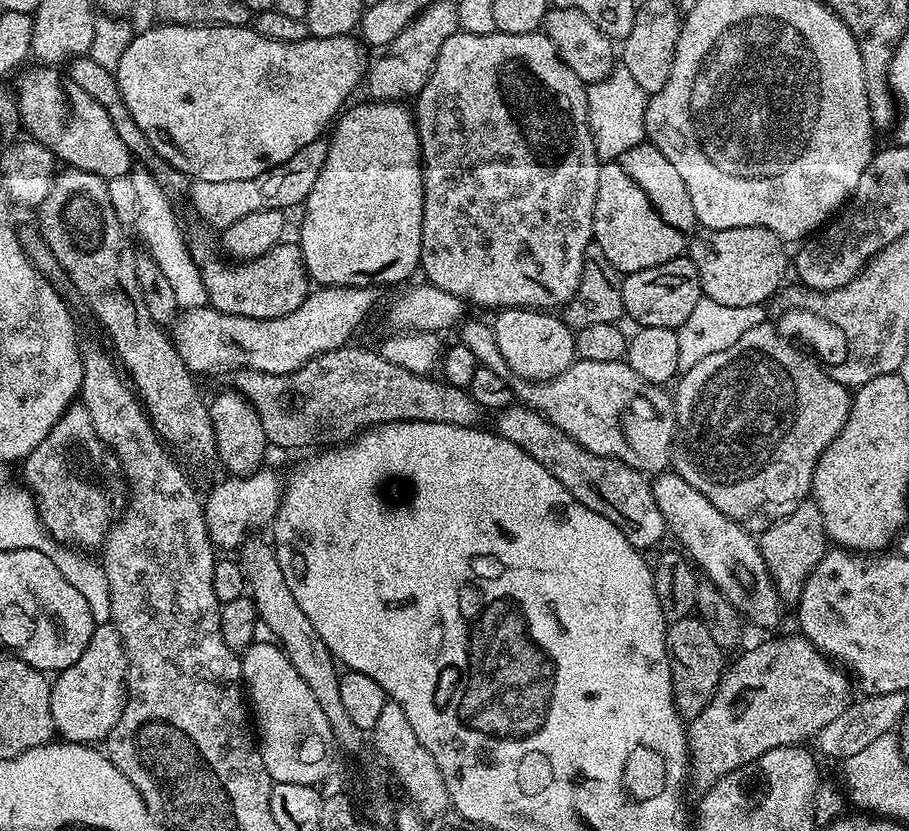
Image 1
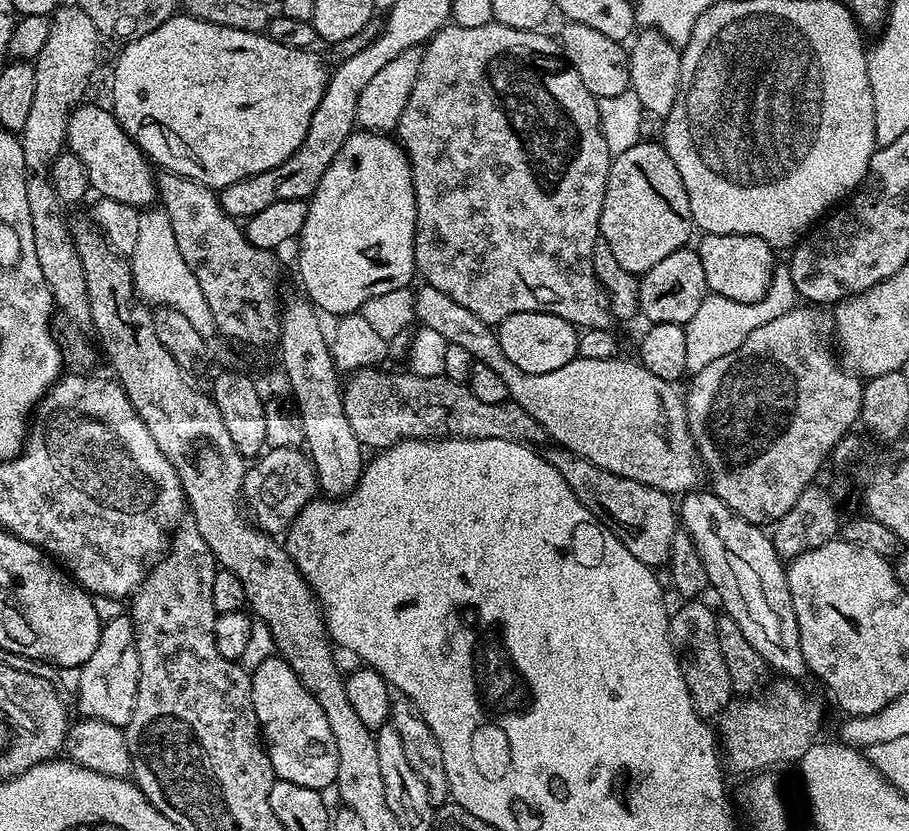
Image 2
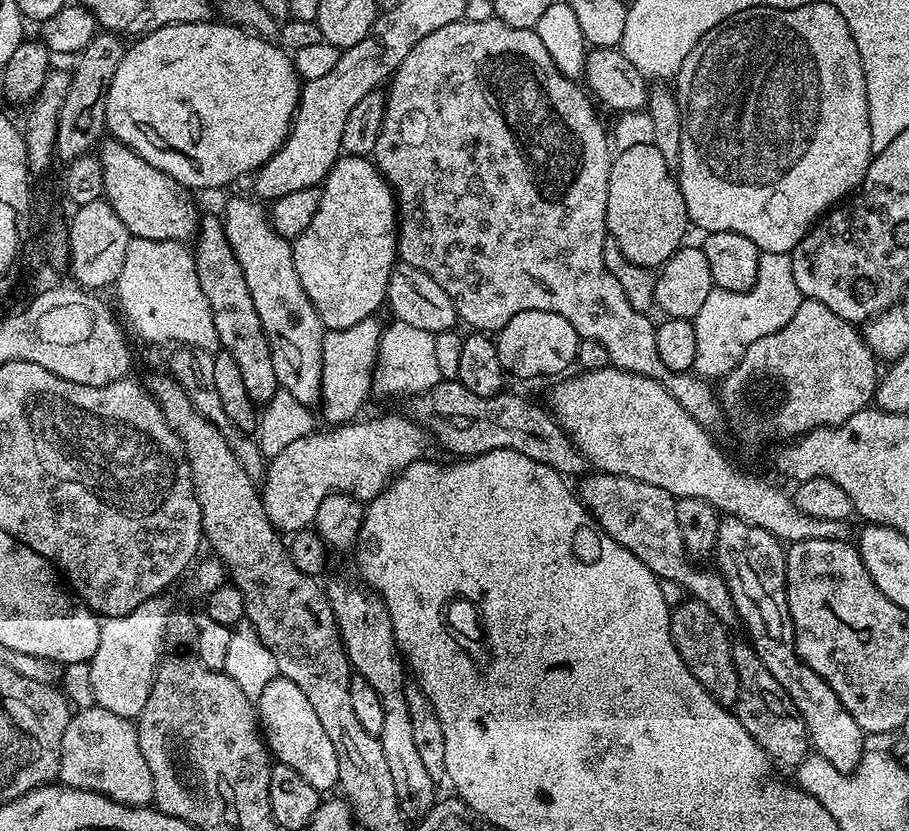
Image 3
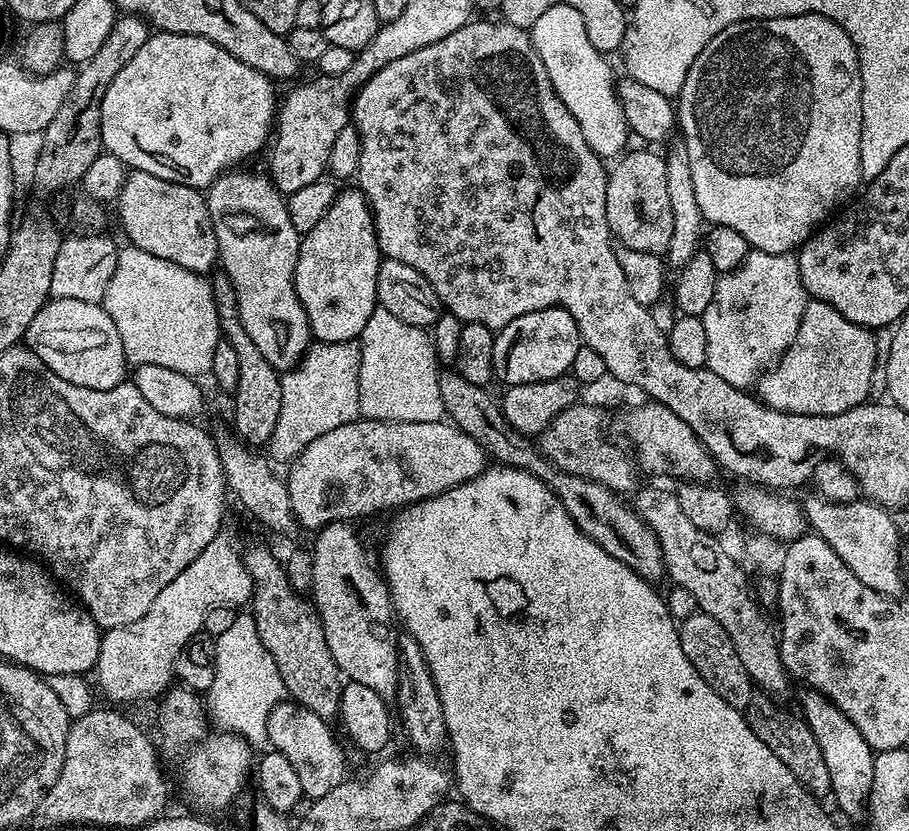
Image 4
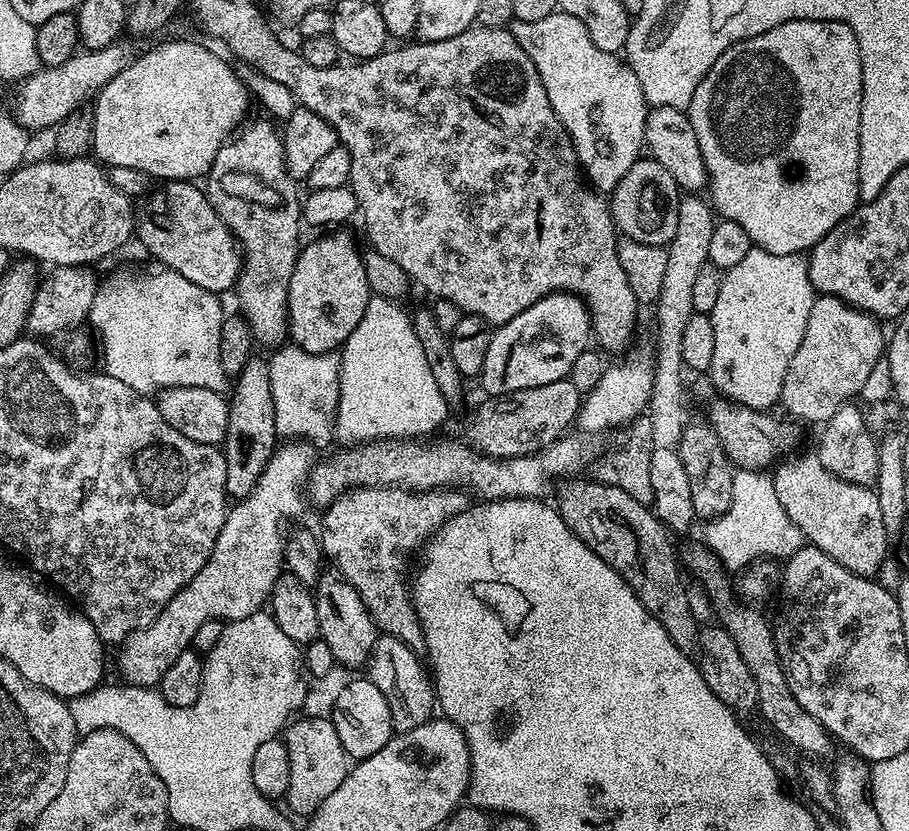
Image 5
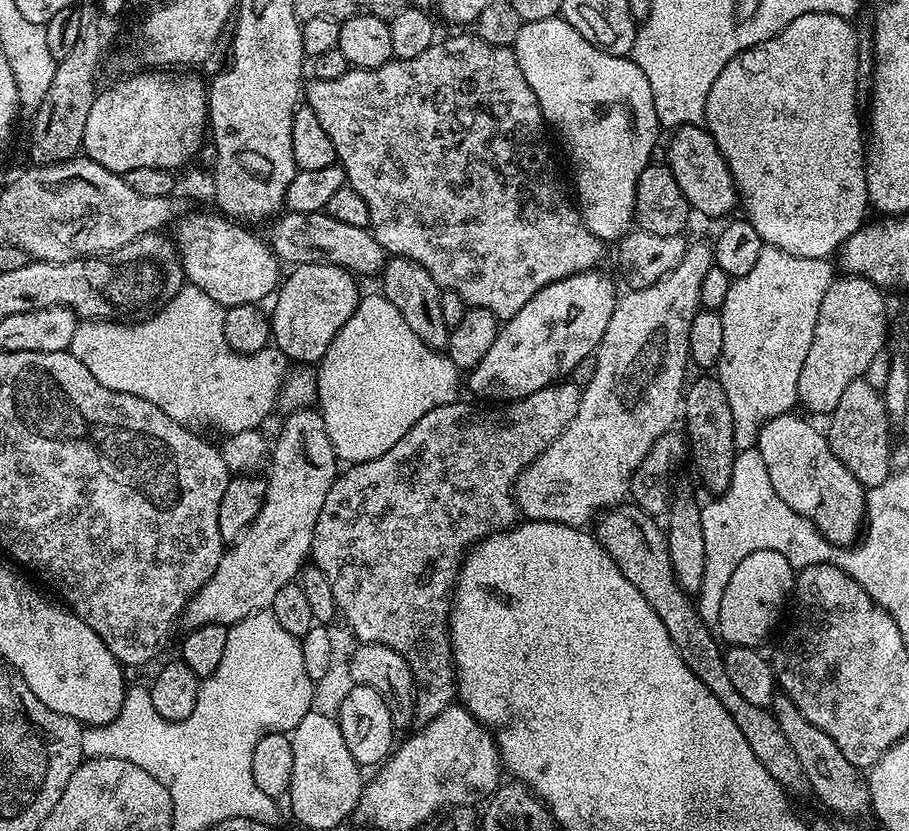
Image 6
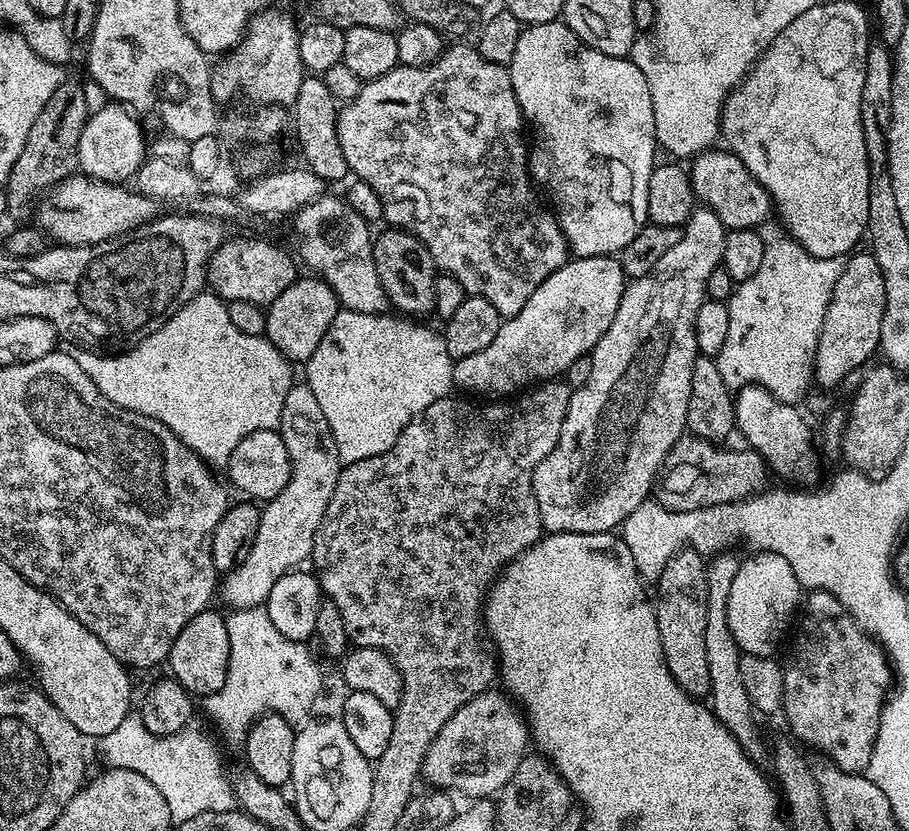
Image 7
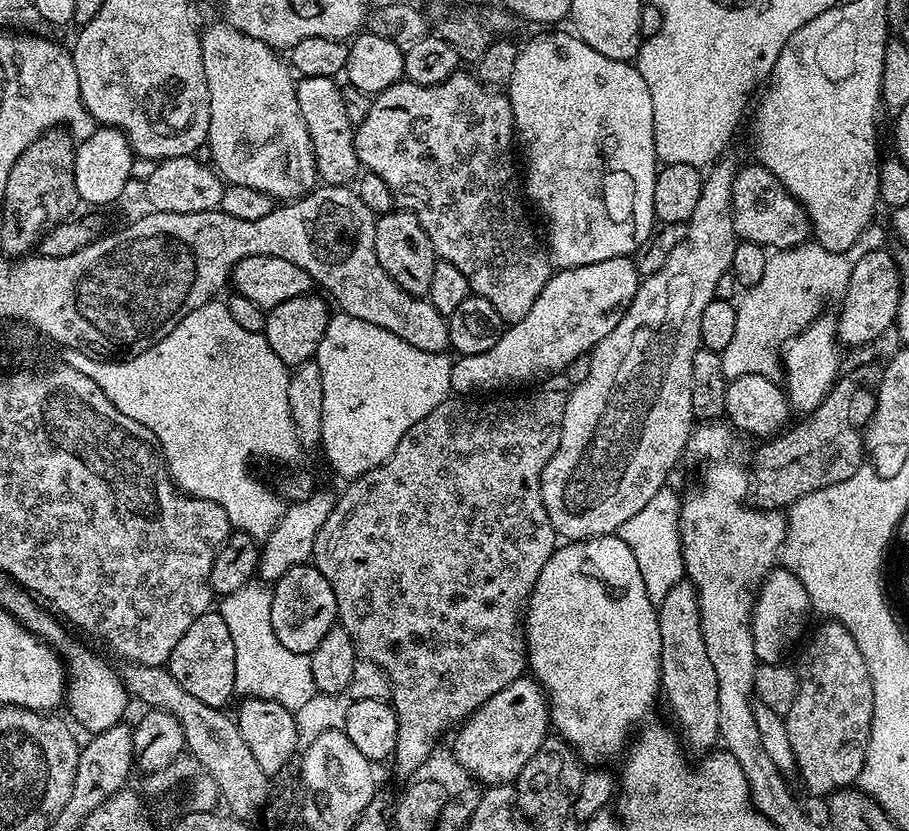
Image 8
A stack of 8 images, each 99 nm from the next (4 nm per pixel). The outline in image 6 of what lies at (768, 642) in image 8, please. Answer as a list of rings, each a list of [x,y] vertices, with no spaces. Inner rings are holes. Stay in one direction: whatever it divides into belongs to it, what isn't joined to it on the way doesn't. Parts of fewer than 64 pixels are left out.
[[[754,550],[754,554],[746,554],[734,574],[730,574],[730,582],[726,582],[726,590],[720,596],[716,609],[719,639],[737,648],[760,646],[771,634],[784,608],[784,599],[793,595],[796,577],[790,562],[778,550]]]

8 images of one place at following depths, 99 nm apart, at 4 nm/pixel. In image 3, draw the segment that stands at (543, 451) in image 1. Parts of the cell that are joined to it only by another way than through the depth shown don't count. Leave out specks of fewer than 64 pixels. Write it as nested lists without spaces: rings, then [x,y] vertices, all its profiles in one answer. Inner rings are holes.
[[[597,470],[591,474],[579,481],[578,495],[600,531],[614,538],[614,542],[626,546],[626,550],[630,550],[638,562],[645,564],[657,580],[673,580],[691,599],[702,601],[710,611],[715,612],[724,625],[735,625],[738,620],[736,603],[724,577],[711,567],[704,568],[708,566],[701,566],[688,555],[682,542],[682,530],[678,530],[675,496],[659,486],[647,485],[634,478]]]

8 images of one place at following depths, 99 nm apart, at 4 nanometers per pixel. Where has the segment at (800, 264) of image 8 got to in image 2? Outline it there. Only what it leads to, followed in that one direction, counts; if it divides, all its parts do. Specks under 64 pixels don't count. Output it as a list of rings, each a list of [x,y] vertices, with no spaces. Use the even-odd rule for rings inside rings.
[[[780,266],[773,271],[772,281],[766,294],[758,302],[734,302],[730,298],[722,298],[708,294],[702,306],[695,311],[694,318],[684,325],[686,334],[686,373],[695,374],[706,370],[710,362],[717,358],[726,358],[726,354],[734,354],[758,326],[766,326],[766,322],[774,318],[782,318],[790,309],[797,307],[796,287],[790,278],[790,270]]]

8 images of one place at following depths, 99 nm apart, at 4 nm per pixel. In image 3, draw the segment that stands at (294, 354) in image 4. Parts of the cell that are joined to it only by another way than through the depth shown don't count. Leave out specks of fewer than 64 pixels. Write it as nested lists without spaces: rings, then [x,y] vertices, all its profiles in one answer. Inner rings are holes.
[[[236,196],[225,206],[224,212],[222,211],[224,233],[238,258],[238,266],[242,266],[250,298],[254,298],[254,310],[258,310],[258,322],[262,322],[262,330],[268,339],[270,358],[274,362],[274,374],[281,389],[288,391],[300,404],[316,406],[321,403],[322,344],[326,329],[320,320],[320,311],[310,302],[306,290],[302,290],[298,270],[294,270],[290,241],[276,233],[265,205],[259,199],[248,196]]]

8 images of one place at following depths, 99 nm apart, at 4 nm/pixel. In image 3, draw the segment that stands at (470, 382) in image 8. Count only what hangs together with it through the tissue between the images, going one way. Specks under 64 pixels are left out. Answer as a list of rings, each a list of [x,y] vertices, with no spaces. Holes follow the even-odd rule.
[[[526,310],[522,314],[514,314],[514,318],[506,322],[506,326],[495,337],[495,342],[505,373],[509,377],[521,376],[524,380],[532,380],[535,376],[556,378],[567,373],[567,368],[573,367],[581,338],[574,326],[570,326],[570,322],[562,318],[562,314],[546,310]]]

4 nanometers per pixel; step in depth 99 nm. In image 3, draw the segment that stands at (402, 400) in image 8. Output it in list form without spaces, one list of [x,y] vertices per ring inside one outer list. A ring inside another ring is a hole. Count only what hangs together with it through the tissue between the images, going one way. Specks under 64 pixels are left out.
[[[393,319],[392,324],[385,323],[378,346],[376,368],[372,374],[372,392],[377,396],[405,396],[411,398],[428,392],[432,387],[440,383],[438,365],[434,354],[434,335],[426,330],[418,330],[406,322]]]

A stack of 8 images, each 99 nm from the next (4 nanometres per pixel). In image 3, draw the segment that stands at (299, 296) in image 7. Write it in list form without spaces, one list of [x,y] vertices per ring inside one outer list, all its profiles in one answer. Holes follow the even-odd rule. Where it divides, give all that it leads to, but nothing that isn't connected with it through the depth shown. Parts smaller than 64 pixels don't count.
[[[341,155],[320,188],[318,210],[310,226],[302,230],[297,240],[291,241],[294,270],[298,270],[302,290],[306,290],[310,302],[320,311],[325,329],[343,330],[379,313],[388,294],[392,267],[398,262],[397,231],[396,193],[376,169],[375,163],[366,156]]]

